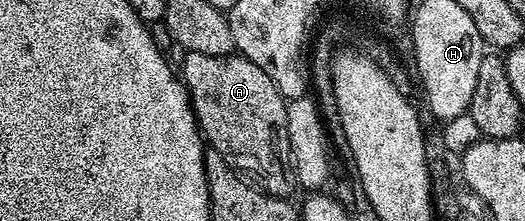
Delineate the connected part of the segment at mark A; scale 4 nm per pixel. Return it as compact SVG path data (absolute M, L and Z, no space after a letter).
M187 52L184 57L181 83L191 97L195 121L210 151L221 154L230 168L260 192L290 197L299 179L289 146L288 101L277 90L273 78L238 54L214 56Z

